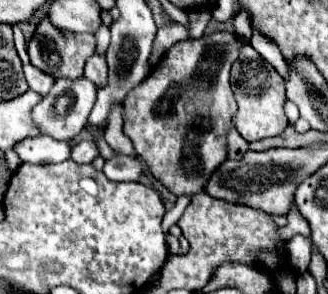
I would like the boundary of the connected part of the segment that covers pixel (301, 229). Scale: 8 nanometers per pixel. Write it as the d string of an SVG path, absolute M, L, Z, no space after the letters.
M291 209L289 215L287 215L287 219L289 219L289 225L283 227L283 229L279 229L279 235L281 235L283 241L287 241L291 235L305 235L305 237L309 237L309 225L299 215L297 209Z

